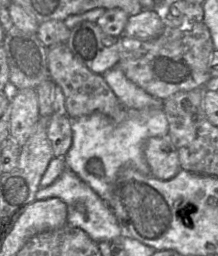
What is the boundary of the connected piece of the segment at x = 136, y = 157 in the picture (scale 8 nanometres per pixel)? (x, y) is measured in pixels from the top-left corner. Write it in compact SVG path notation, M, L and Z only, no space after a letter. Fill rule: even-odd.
M146 108L128 109L126 118L121 122L116 122L102 113L74 118L71 119L71 129L72 143L63 157L65 166L108 203L113 185L122 169L133 168L150 175L143 152L145 143L151 137L167 137L169 127L163 108ZM93 158L102 162L103 176L95 176L87 170L87 163Z

